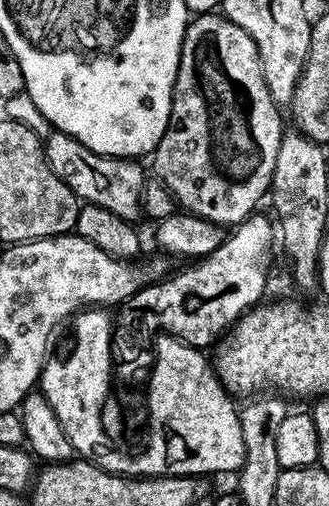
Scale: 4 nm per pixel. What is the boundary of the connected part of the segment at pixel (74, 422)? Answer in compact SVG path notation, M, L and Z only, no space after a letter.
M83 309L73 316L74 344L70 352L63 359L47 358L40 380L40 394L46 398L48 405L52 405L52 413L56 413L75 452L87 461L100 461L104 457L102 431L98 431L98 403L102 403L102 398L107 395L106 386L112 376L112 361L106 355L106 339L112 334L112 319L106 315L109 314L102 309Z

